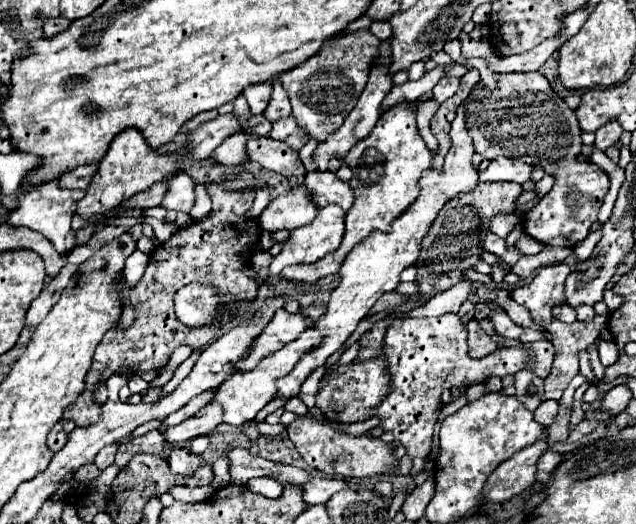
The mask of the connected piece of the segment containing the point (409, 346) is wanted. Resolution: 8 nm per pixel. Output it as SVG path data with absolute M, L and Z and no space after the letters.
M441 315L441 317L423 317L423 319L403 319L401 323L391 325L391 329L387 329L387 361L391 363L391 381L393 381L393 389L391 389L391 397L387 397L387 401L383 401L383 405L377 409L377 417L381 419L381 427L389 433L395 435L395 439L405 445L407 455L413 457L413 473L411 477L415 477L417 473L423 471L425 461L429 457L431 451L431 441L433 441L433 429L437 423L437 405L439 395L445 389L453 389L453 387L461 387L461 385L473 385L473 383L481 383L485 379L489 379L491 375L497 377L505 377L509 373L517 373L521 369L527 367L527 363L531 361L531 351L529 347L521 345L521 347L507 347L507 349L497 349L495 353L483 357L483 359L473 359L467 353L467 329L461 325L461 319L457 315Z

